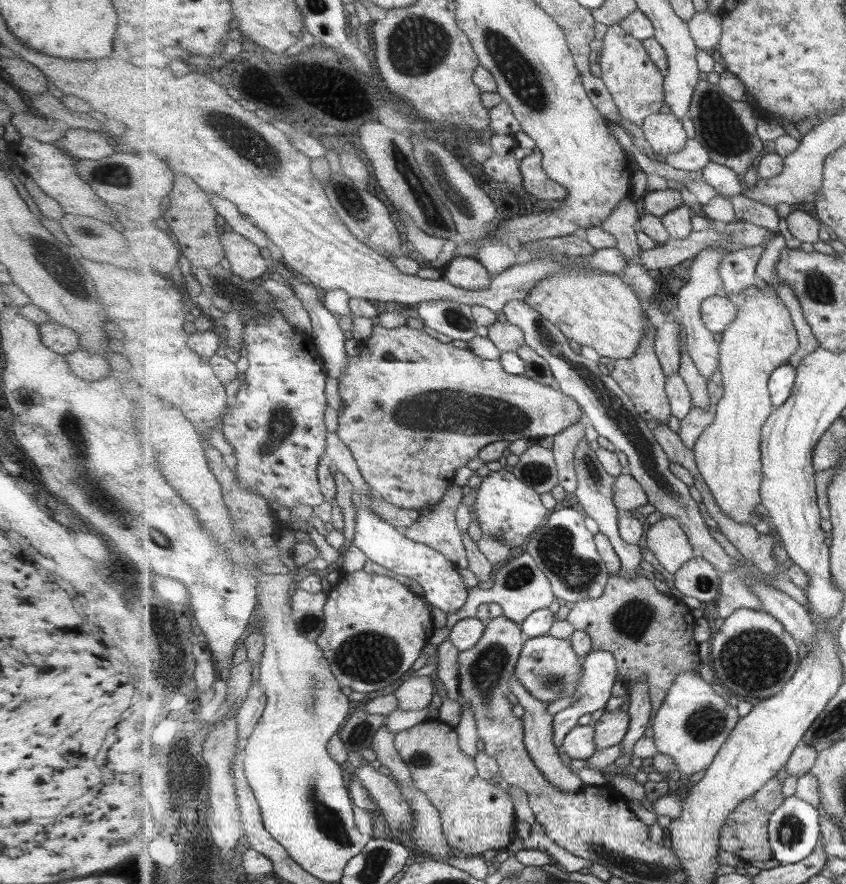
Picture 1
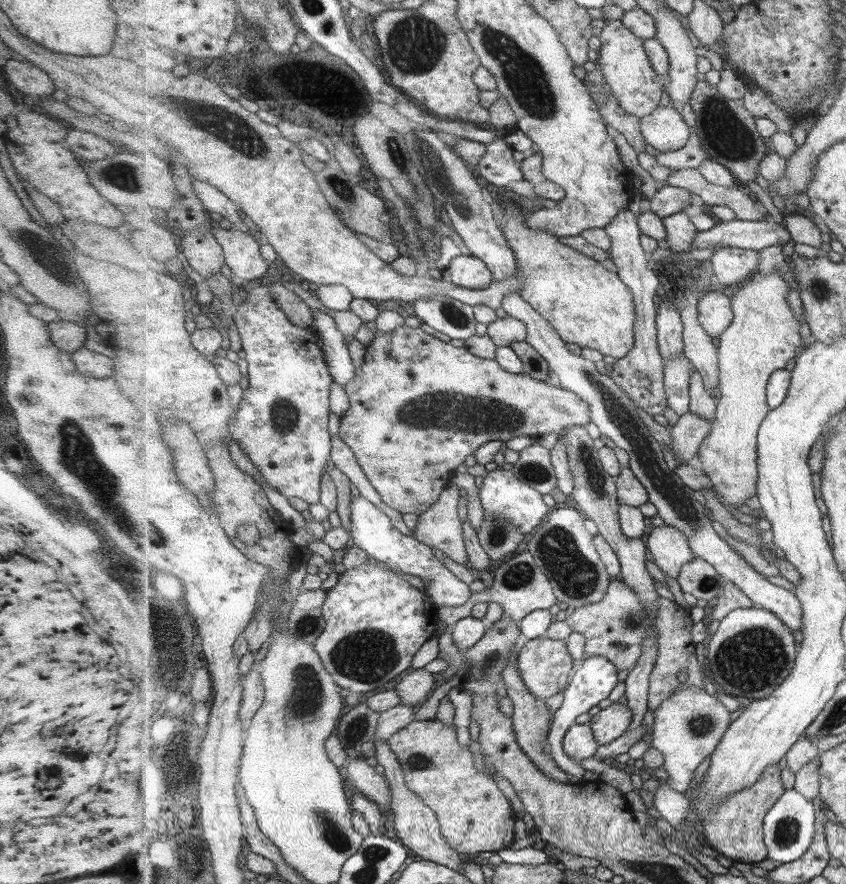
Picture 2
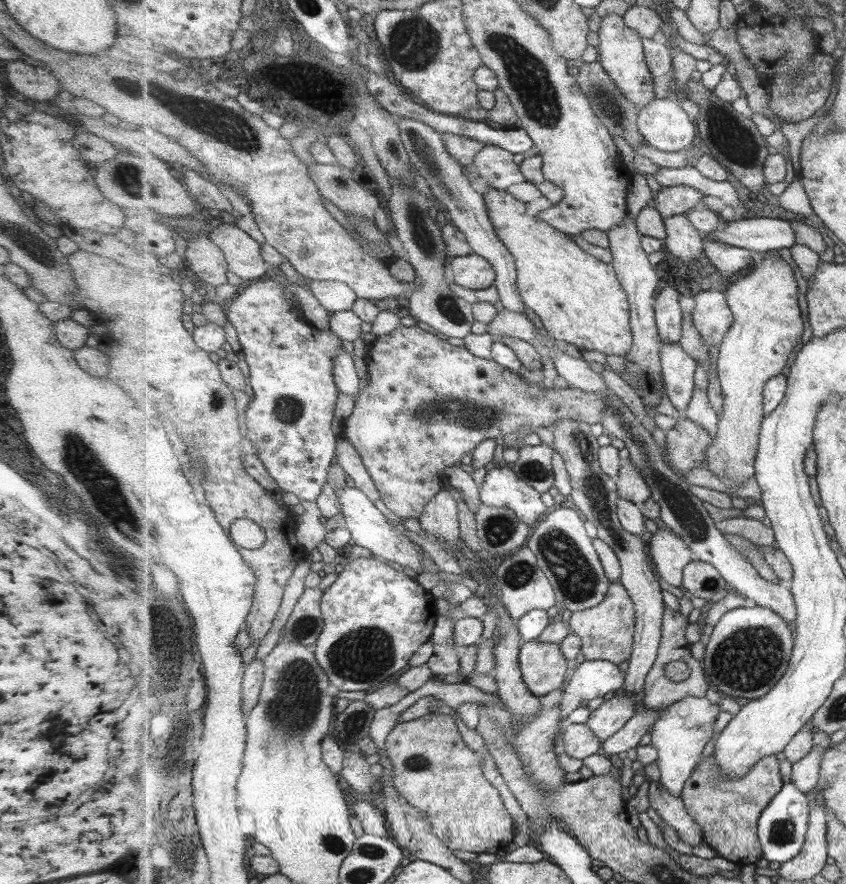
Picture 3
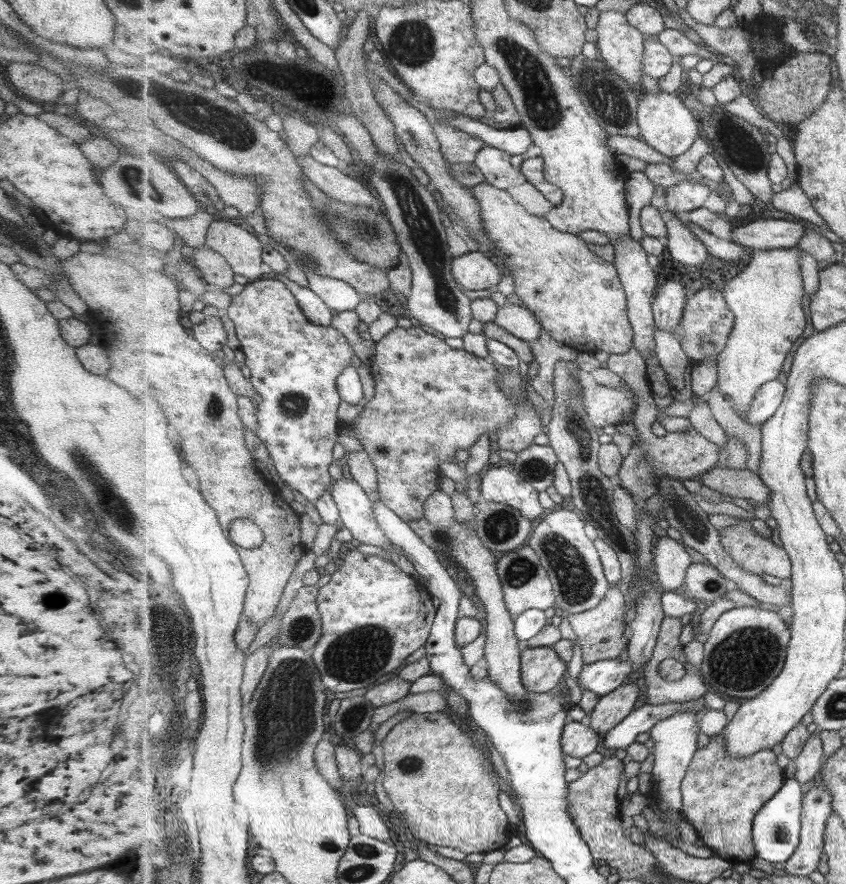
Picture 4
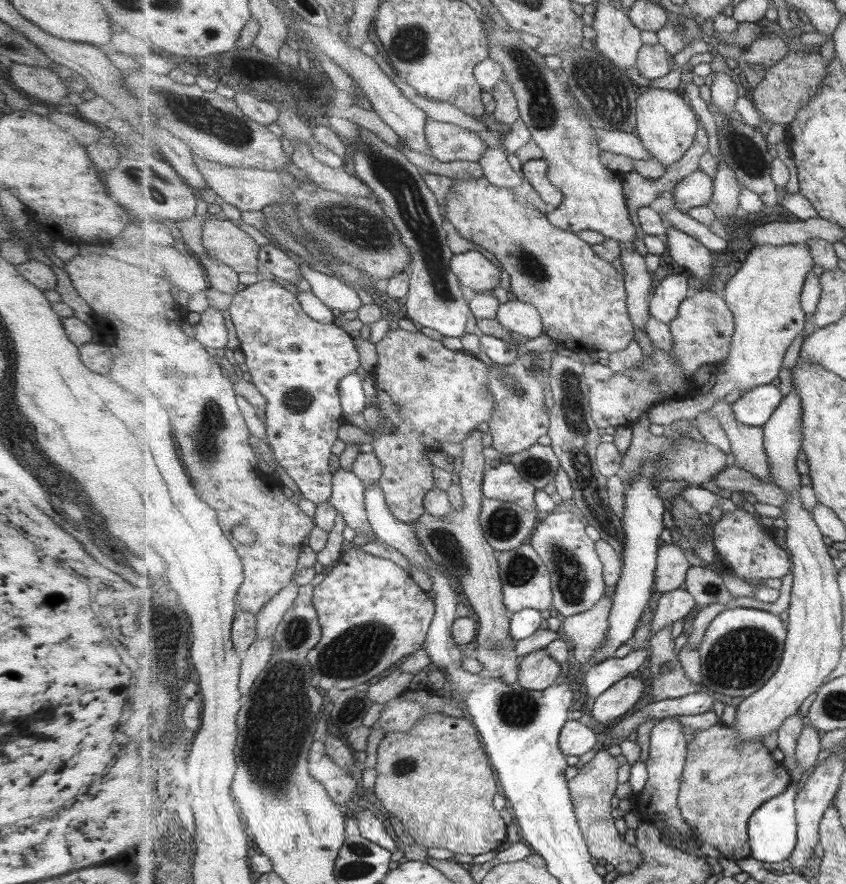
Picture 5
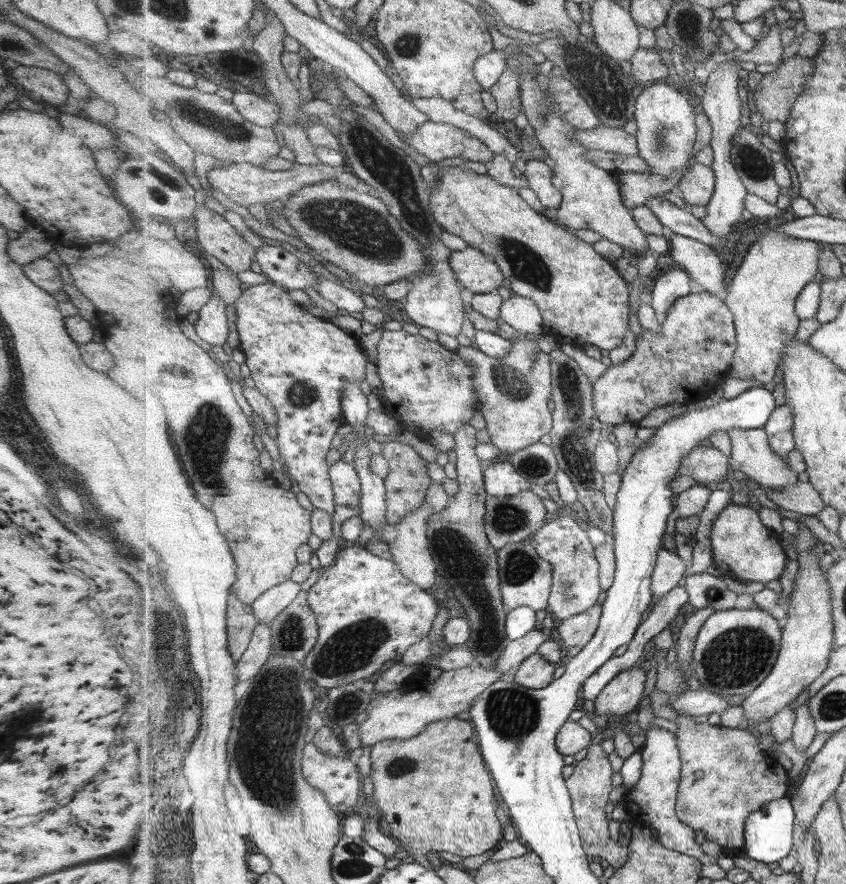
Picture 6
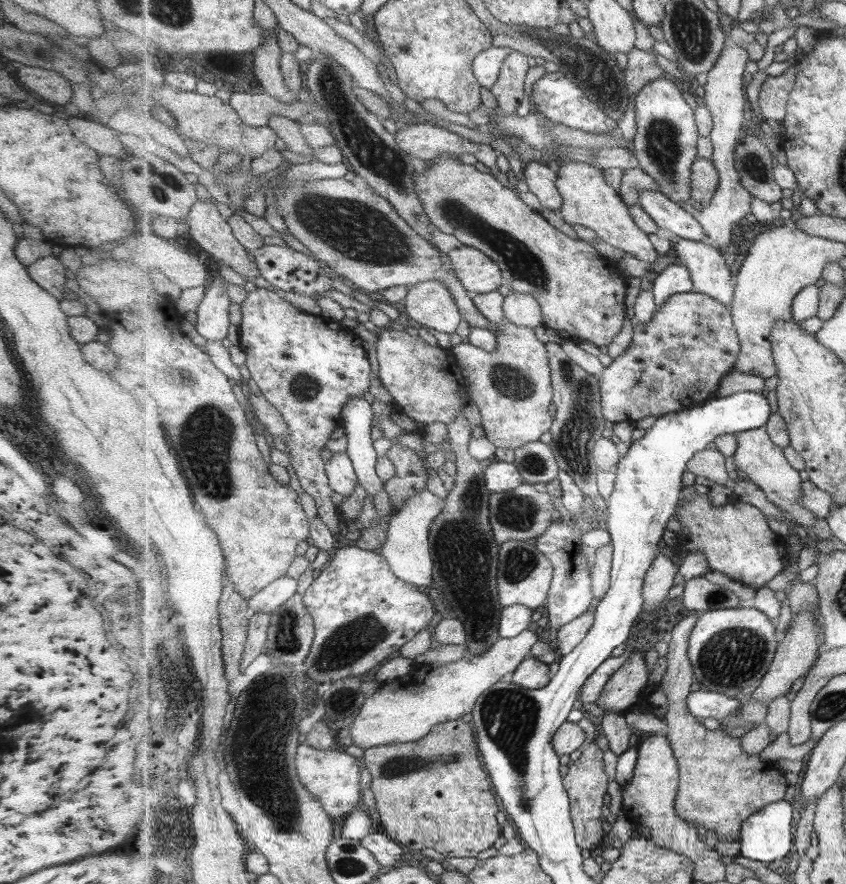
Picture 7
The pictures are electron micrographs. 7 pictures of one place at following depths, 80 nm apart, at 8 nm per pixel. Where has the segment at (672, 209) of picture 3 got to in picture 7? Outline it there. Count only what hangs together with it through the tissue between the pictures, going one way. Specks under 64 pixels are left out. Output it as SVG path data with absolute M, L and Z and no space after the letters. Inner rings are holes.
M697 158L692 171L692 202L698 201L706 206L720 188L720 171L711 158Z

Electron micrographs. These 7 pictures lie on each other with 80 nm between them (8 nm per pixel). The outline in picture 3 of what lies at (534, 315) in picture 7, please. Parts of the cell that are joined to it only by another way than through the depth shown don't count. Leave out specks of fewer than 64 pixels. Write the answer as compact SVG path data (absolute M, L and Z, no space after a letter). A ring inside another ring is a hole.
M504 309L487 325L487 332L493 335L494 342L502 341L504 336L513 336L534 344L534 328L535 323L527 315Z

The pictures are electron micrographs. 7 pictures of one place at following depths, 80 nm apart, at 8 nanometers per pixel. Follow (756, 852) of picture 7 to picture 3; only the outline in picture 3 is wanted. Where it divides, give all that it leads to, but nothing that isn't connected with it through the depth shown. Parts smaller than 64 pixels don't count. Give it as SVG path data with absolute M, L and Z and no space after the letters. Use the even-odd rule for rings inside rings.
M792 781L785 783L760 818L759 834L765 859L782 865L801 854L809 832L811 811L811 802L807 800L804 791L799 790Z

